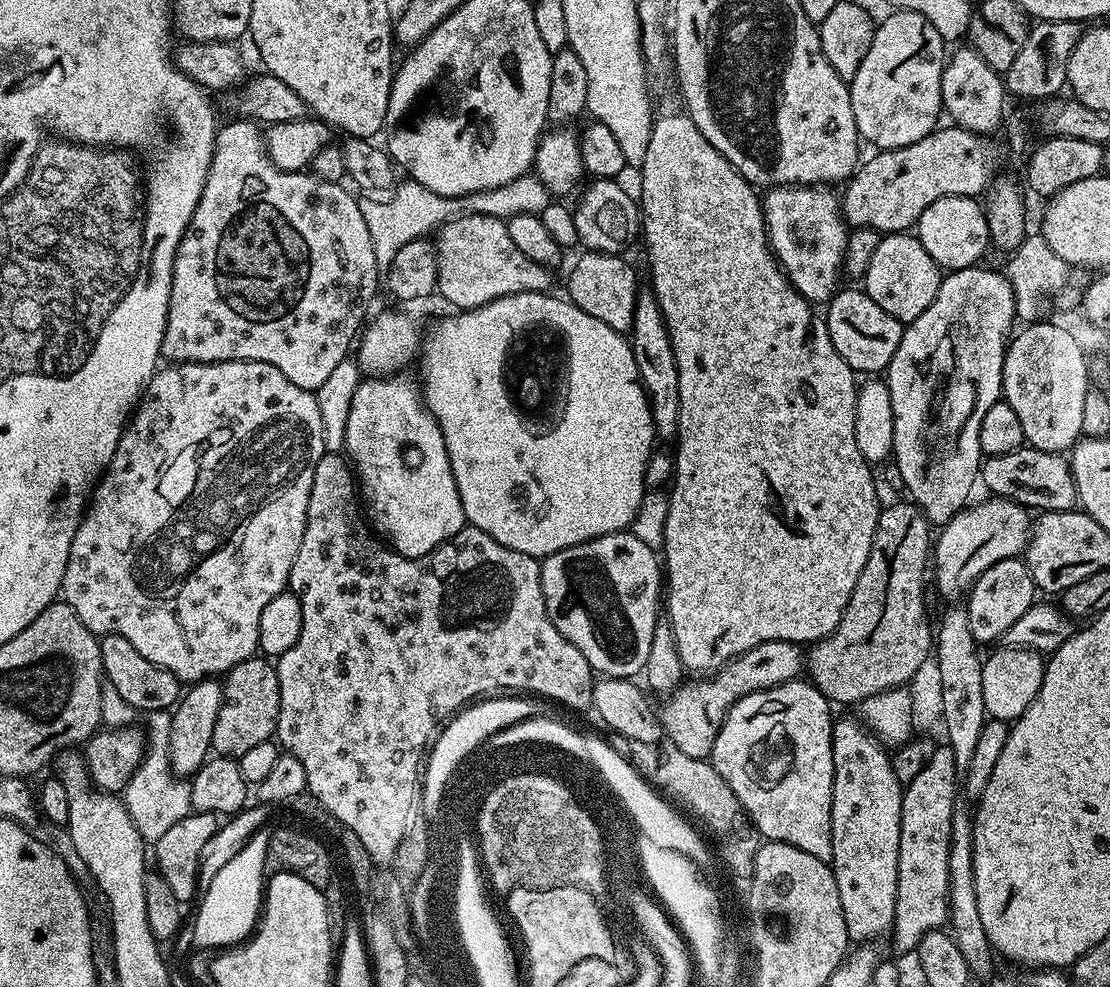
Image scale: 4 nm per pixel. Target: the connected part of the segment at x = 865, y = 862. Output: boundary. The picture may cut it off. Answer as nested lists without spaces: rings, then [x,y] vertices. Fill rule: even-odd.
[[[837,719],[832,725],[832,873],[838,882],[838,898],[842,898],[842,914],[846,918],[849,941],[872,942],[892,931],[894,906],[898,894],[898,842],[902,826],[904,788],[892,769],[889,749],[859,719]]]

